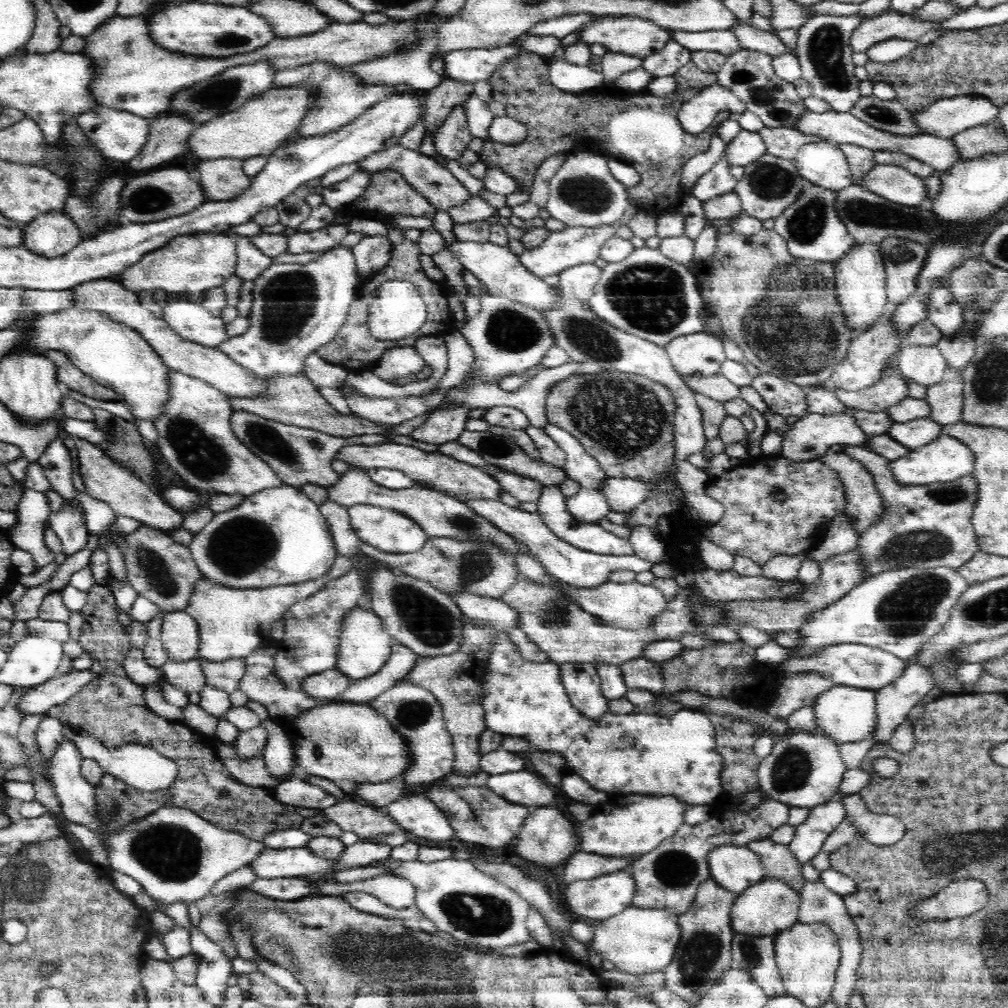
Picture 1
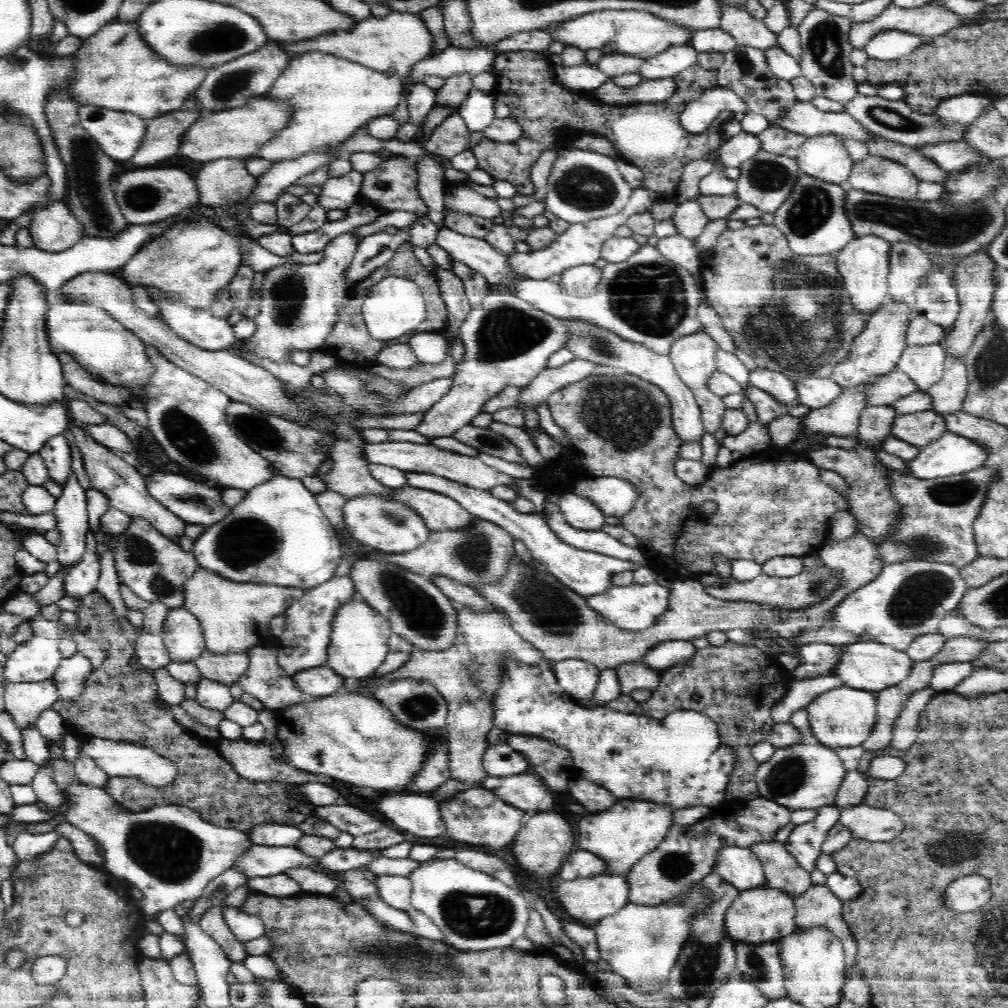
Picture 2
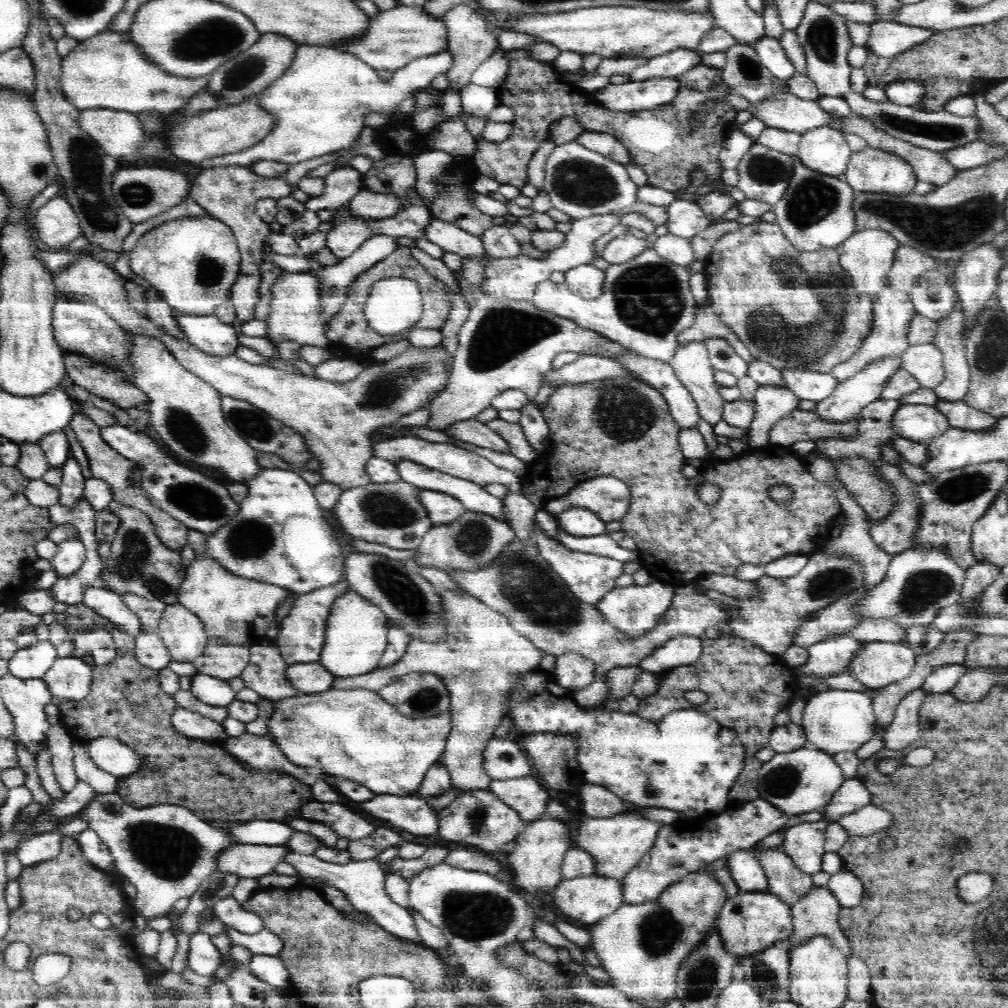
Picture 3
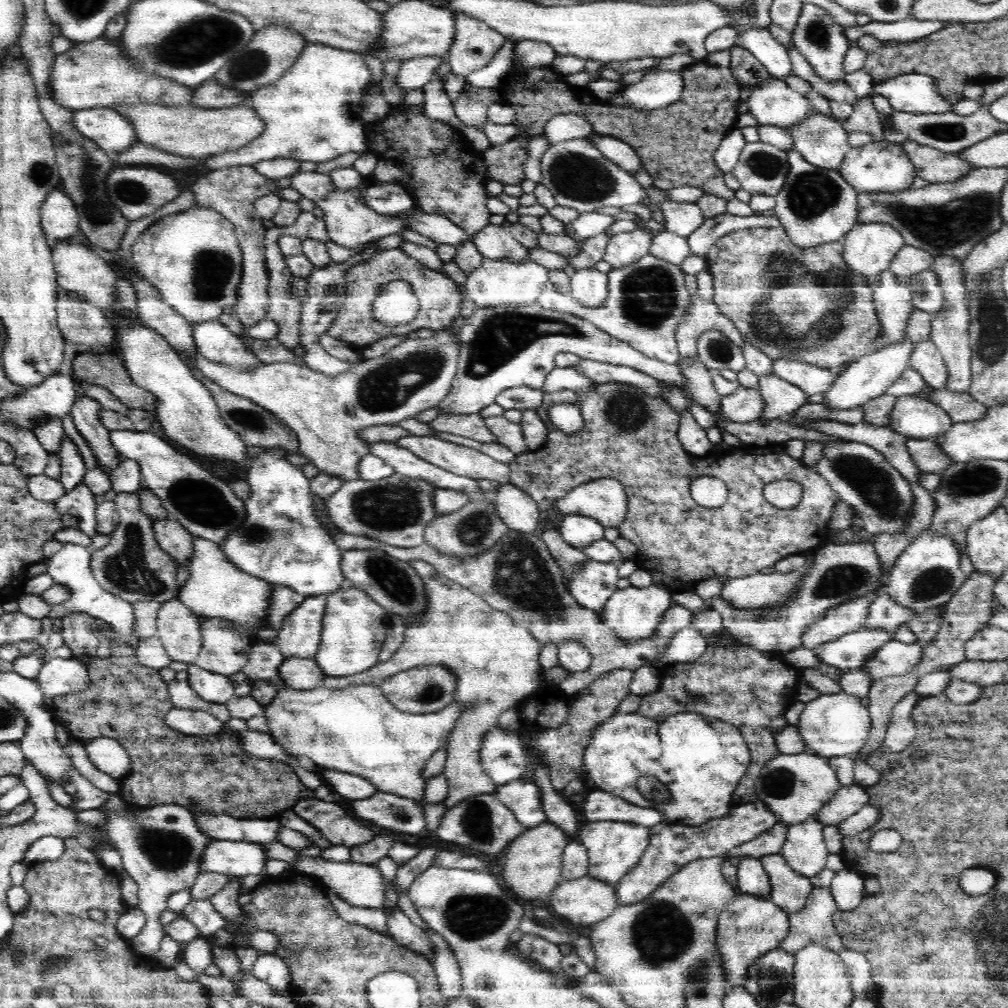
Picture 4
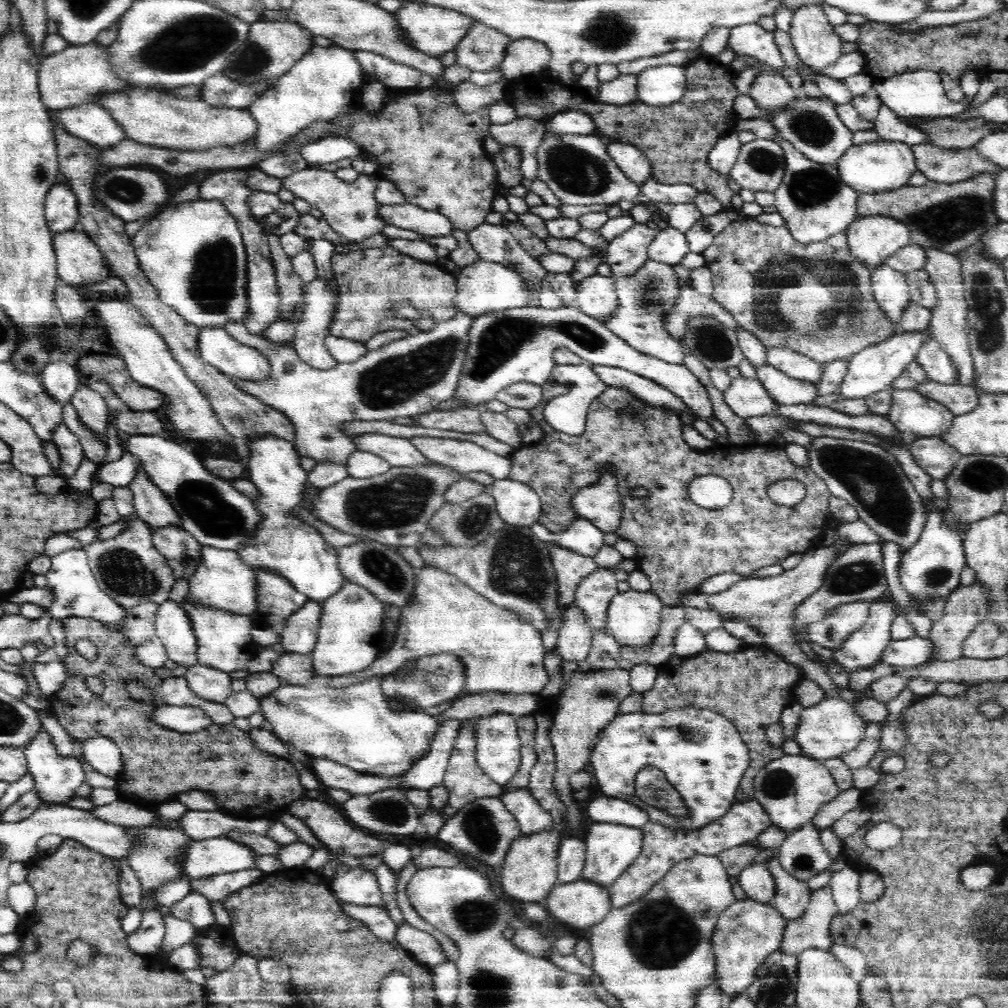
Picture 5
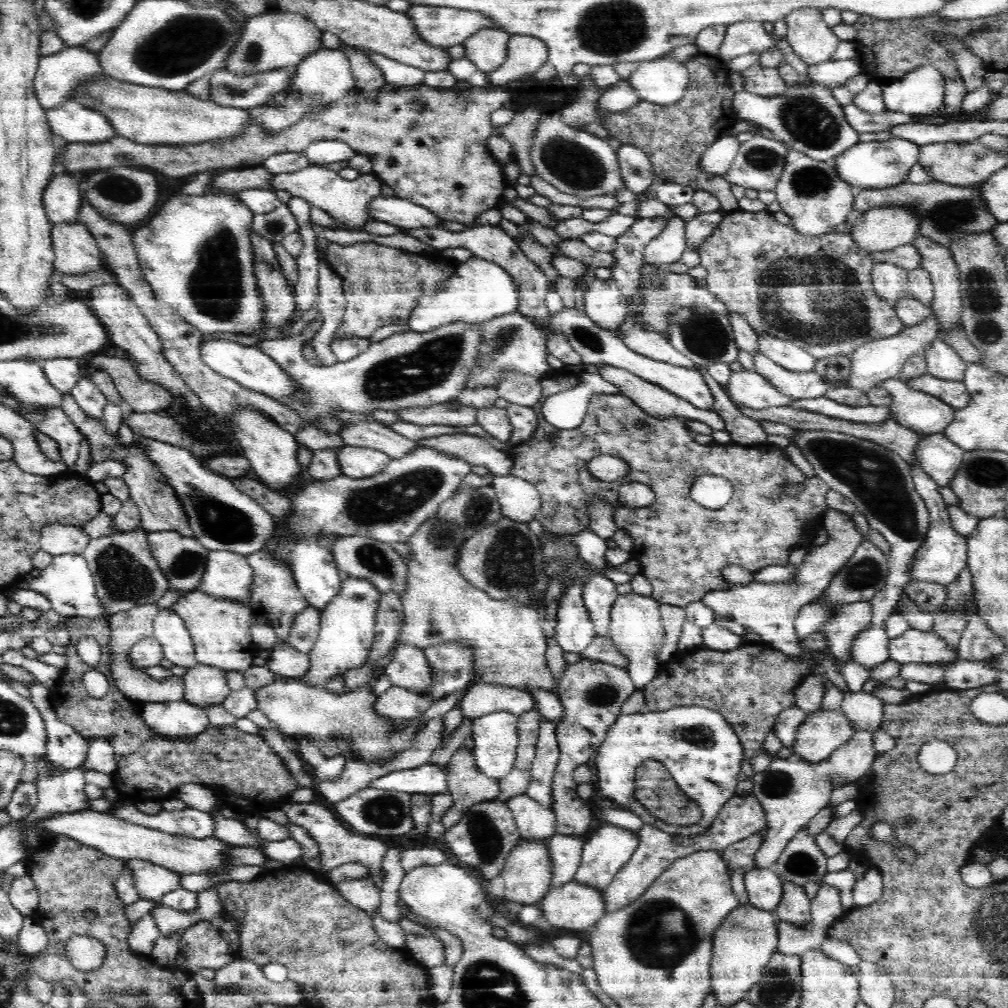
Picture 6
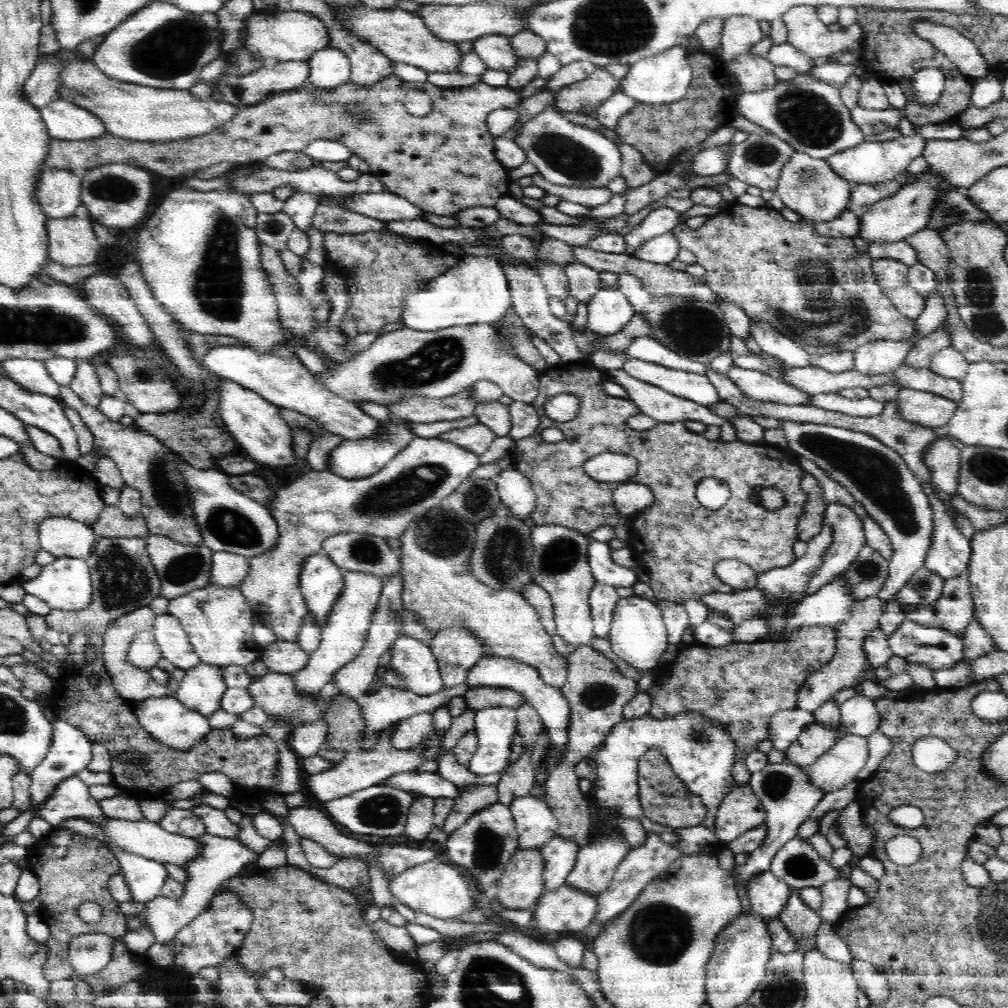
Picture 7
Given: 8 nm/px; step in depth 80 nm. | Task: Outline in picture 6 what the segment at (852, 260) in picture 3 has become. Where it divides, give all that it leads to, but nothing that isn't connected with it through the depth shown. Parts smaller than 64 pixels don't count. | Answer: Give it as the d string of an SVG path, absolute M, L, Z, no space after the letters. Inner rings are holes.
M881 207L863 213L852 222L850 237L868 253L880 253L912 244L917 238L920 221L912 209Z

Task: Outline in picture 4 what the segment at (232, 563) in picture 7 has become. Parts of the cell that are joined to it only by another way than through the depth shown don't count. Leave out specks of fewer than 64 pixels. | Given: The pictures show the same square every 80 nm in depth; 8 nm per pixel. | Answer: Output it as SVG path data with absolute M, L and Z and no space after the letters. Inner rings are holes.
M192 535L192 557L189 560L189 576L179 589L177 598L201 618L229 620L237 632L256 639L260 629L268 624L268 606L272 598L270 583L252 576L231 562L218 543Z

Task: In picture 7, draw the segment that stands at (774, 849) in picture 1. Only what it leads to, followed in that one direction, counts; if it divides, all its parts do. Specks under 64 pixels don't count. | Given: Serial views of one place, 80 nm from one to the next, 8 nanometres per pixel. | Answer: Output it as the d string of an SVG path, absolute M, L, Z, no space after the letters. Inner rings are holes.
M798 889L790 891L784 910L777 916L798 943L798 950L805 953L816 949L816 932L821 924L818 913L800 899Z

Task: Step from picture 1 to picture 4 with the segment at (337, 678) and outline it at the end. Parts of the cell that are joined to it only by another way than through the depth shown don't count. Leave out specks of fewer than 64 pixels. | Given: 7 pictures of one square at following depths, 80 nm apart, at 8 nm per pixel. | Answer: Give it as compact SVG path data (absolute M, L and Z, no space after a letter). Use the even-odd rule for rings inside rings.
M293 657L286 659L279 668L285 687L295 690L321 687L326 676L314 659Z

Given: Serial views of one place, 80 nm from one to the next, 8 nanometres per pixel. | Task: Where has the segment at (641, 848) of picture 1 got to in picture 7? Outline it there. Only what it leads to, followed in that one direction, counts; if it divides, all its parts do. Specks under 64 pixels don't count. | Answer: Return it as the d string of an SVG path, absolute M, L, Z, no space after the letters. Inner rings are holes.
M619 831L594 839L579 847L576 864L572 866L566 885L598 895L608 888L618 864L632 850Z

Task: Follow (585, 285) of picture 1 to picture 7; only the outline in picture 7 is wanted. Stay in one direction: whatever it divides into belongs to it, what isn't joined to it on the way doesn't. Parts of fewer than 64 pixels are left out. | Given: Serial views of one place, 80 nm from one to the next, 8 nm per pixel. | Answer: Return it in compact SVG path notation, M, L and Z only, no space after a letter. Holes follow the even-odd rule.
M600 287L587 306L587 327L602 336L622 330L635 314L630 302L618 289Z

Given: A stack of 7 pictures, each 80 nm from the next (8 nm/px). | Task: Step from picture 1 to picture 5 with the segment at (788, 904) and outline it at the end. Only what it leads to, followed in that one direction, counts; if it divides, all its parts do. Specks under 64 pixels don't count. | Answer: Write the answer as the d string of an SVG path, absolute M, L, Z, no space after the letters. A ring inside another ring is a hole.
M750 897L731 904L720 916L716 931L711 938L716 955L716 984L726 999L745 993L752 981L757 980L756 971L768 955L780 949L787 920L771 904L760 903Z

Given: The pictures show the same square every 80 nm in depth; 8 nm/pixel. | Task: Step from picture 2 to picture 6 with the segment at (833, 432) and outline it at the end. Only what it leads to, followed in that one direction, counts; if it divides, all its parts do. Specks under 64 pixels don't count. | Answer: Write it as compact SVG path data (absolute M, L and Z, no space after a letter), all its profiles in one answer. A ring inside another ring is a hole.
M931 313L925 317L924 321L918 322L916 326L906 328L897 335L862 344L850 355L851 371L847 378L847 386L866 393L872 388L880 387L884 380L897 377L906 360L914 356L916 352L923 350L930 342L938 339L938 335L939 324L936 322L934 313Z

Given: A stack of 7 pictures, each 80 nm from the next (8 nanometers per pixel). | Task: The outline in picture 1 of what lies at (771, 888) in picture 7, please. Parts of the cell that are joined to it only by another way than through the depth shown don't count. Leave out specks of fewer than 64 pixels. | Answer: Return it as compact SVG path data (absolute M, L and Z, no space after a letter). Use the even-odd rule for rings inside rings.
M747 845L718 846L708 853L710 876L722 888L741 893L766 877L766 868L759 856Z

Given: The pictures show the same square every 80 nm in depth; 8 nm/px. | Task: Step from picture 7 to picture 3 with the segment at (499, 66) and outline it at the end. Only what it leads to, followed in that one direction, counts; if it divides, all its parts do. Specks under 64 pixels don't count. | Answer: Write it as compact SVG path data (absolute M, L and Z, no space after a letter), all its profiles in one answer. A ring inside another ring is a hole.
M468 2L457 4L450 8L444 14L443 21L447 30L447 50L454 55L454 64L450 66L447 72L449 86L461 91L466 84L470 83L470 78L476 67L480 66L482 62L495 52L498 44L498 33L487 30L481 15L476 14L476 11L468 5Z

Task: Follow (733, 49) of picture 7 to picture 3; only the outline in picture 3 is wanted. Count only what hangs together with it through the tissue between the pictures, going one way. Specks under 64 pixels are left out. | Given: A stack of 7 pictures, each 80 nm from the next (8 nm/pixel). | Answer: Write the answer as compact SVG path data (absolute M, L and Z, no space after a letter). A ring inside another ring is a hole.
M764 36L764 38L760 38L760 40L756 40L754 44L750 45L758 53L758 57L760 57L764 66L768 67L768 70L776 78L786 81L797 73L794 63L790 61L790 58L788 58L786 51L777 38Z

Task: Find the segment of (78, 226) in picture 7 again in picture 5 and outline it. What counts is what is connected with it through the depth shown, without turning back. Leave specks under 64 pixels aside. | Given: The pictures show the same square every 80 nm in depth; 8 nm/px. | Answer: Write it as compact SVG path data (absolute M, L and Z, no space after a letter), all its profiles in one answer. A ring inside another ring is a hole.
M80 228L53 236L57 278L66 285L88 286L112 275L96 243Z

